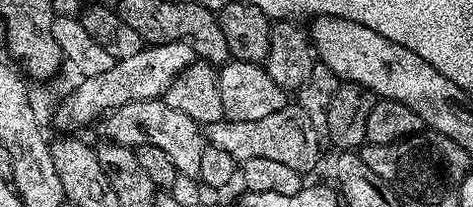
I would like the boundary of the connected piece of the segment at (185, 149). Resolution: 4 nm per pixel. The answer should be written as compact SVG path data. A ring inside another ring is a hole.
M163 98L130 101L103 116L103 123L104 131L108 134L105 136L111 142L120 147L133 149L140 146L142 139L143 142L158 145L158 149L162 149L162 153L166 153L166 157L174 161L179 174L199 180L198 168L202 158L202 149L206 146L201 124L186 117L186 113L178 113L178 109L170 109L170 105L166 105Z

